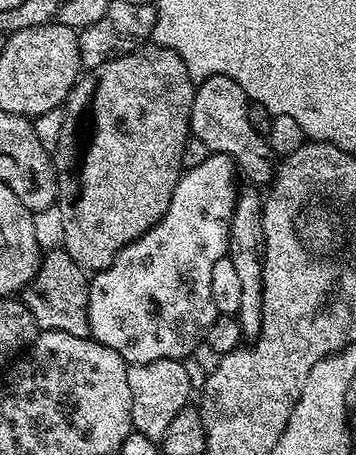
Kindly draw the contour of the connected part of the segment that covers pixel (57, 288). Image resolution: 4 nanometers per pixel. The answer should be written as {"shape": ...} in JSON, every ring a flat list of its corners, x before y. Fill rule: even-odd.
{"shape":[[56,249,43,256,36,276,23,288,22,298,40,331,74,333,74,337,89,338,88,285,90,279,78,261,63,249]]}

